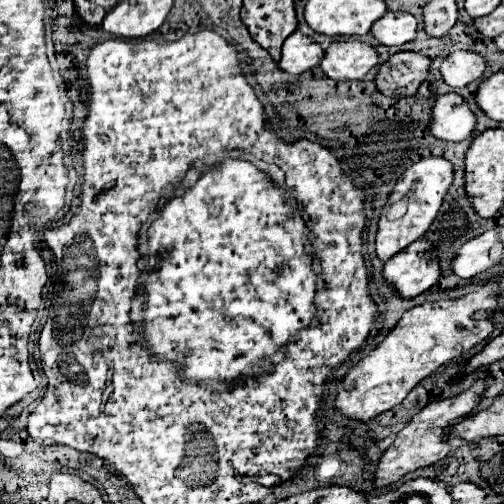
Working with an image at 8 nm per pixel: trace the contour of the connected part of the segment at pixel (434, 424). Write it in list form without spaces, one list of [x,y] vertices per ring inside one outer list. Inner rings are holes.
[[[481,378],[481,380],[475,380],[471,384],[469,390],[453,396],[453,398],[445,398],[445,400],[435,400],[435,402],[429,402],[419,414],[413,416],[413,420],[397,434],[395,442],[385,450],[379,466],[377,466],[377,472],[375,472],[375,486],[377,488],[383,488],[383,486],[389,486],[397,480],[401,480],[407,472],[411,470],[417,470],[417,468],[425,468],[425,466],[431,466],[439,460],[443,460],[449,452],[449,442],[447,442],[447,432],[451,430],[451,426],[467,416],[483,398],[485,390],[487,390],[487,380]]]

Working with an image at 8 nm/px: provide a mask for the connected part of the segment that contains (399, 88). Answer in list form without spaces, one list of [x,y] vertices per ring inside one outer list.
[[[397,52],[381,64],[375,84],[385,96],[413,96],[427,78],[429,66],[431,58],[419,52]]]

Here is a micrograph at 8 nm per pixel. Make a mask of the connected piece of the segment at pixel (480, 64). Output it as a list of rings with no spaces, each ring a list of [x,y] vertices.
[[[457,50],[457,52],[451,52],[443,60],[439,72],[449,86],[463,88],[479,80],[485,68],[487,68],[487,60],[481,54],[471,52],[471,50]]]

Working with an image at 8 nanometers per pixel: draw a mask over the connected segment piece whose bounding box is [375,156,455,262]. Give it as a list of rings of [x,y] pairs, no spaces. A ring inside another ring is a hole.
[[[427,156],[427,158],[419,160],[417,164],[413,164],[413,166],[409,166],[405,170],[405,174],[395,184],[395,188],[393,188],[393,192],[389,196],[389,204],[393,204],[393,202],[401,200],[403,196],[407,196],[407,192],[413,188],[413,184],[415,184],[415,192],[409,198],[407,214],[403,218],[387,220],[385,216],[381,216],[381,220],[379,220],[379,232],[377,232],[375,242],[377,242],[377,256],[383,262],[389,260],[399,250],[407,248],[411,242],[415,242],[417,238],[421,238],[427,232],[427,228],[431,226],[431,220],[435,220],[435,216],[439,212],[439,204],[443,204],[443,196],[447,194],[447,188],[453,184],[453,176],[455,176],[453,164],[443,156]]]

